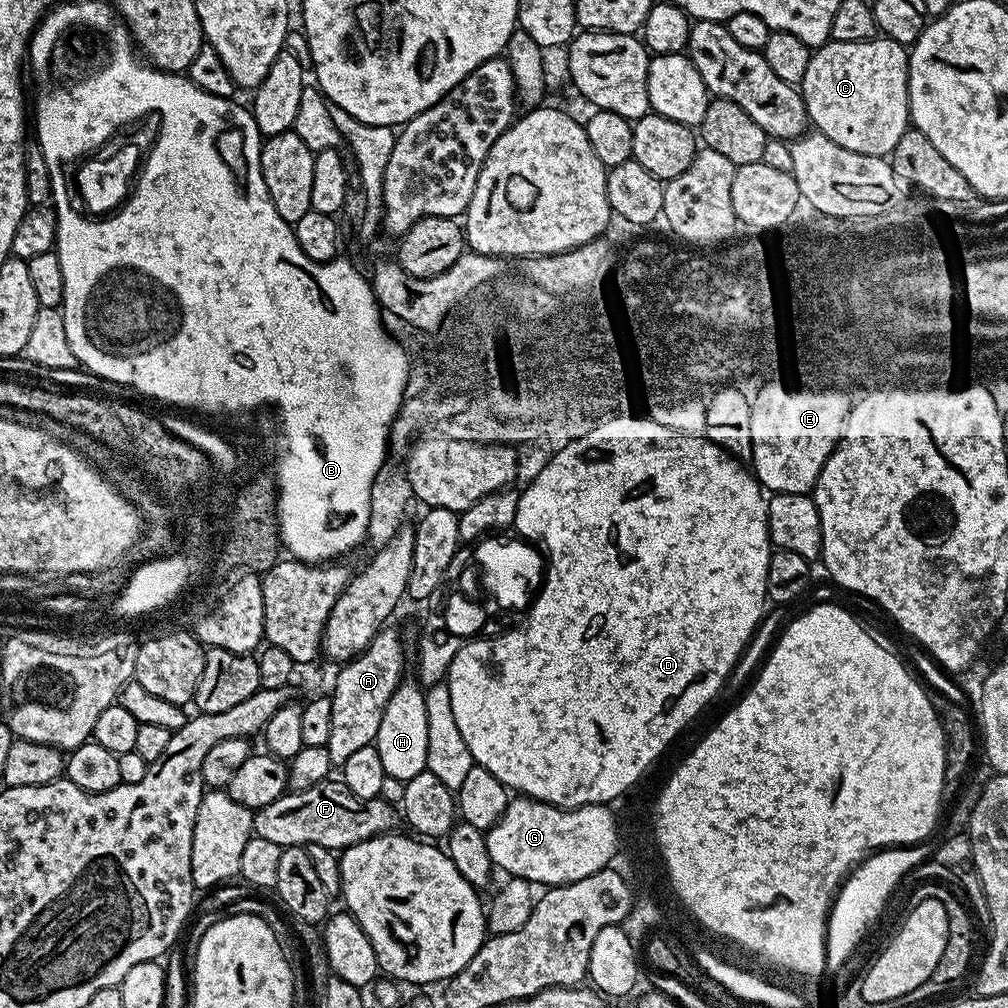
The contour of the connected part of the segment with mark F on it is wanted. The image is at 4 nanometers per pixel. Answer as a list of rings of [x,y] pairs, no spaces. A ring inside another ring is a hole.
[[[329,778],[322,781],[321,784],[315,784],[301,792],[286,791],[277,800],[254,812],[252,826],[255,835],[267,838],[270,842],[278,842],[278,846],[282,849],[317,844],[333,850],[343,850],[358,842],[366,842],[375,836],[391,833],[395,829],[392,827],[395,826],[396,820],[398,824],[397,809],[393,805],[392,808],[384,801],[384,798],[363,800],[354,794],[350,794],[350,790],[339,779]]]

